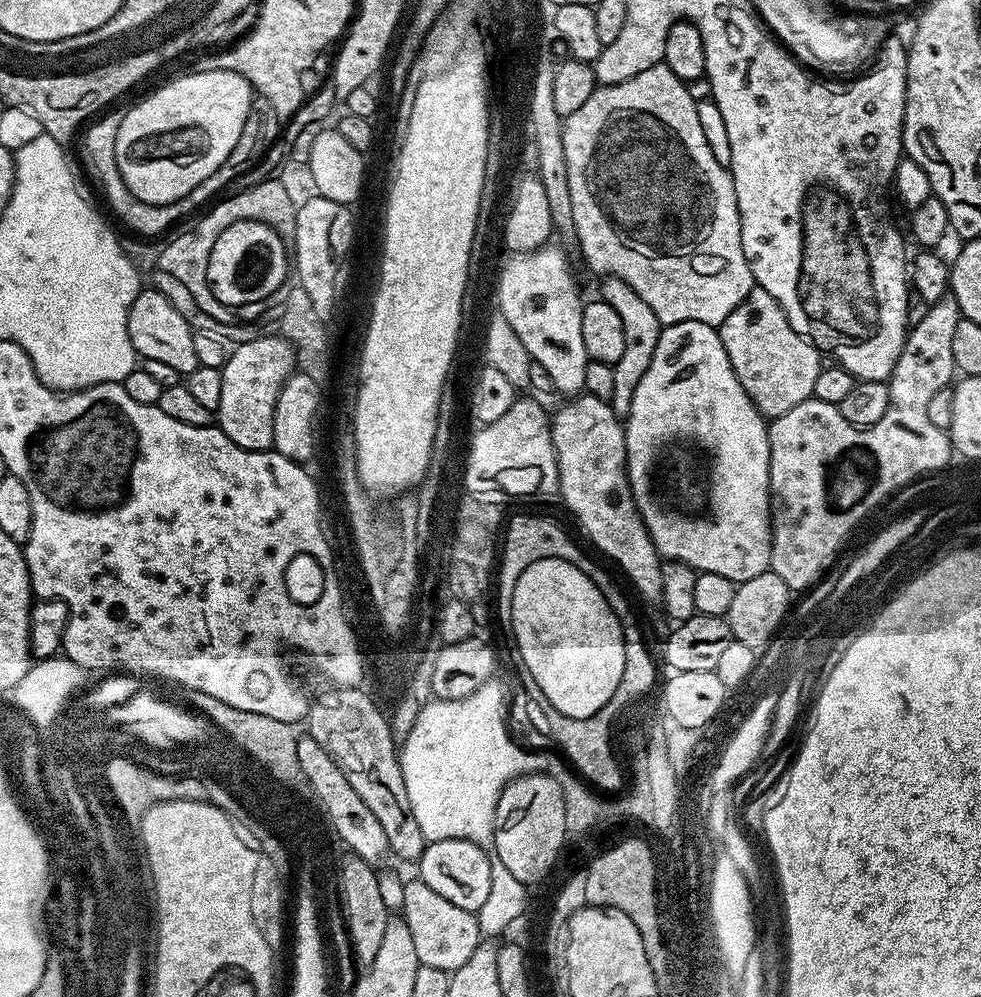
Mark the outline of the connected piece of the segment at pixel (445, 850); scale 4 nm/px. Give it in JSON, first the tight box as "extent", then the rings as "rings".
{"extent":[418,840,493,914],"rings":[[[433,840],[425,847],[418,861],[419,879],[442,894],[454,906],[462,906],[462,910],[473,914],[479,913],[482,902],[490,898],[490,882],[492,881],[493,857],[485,849],[469,840]]]}

